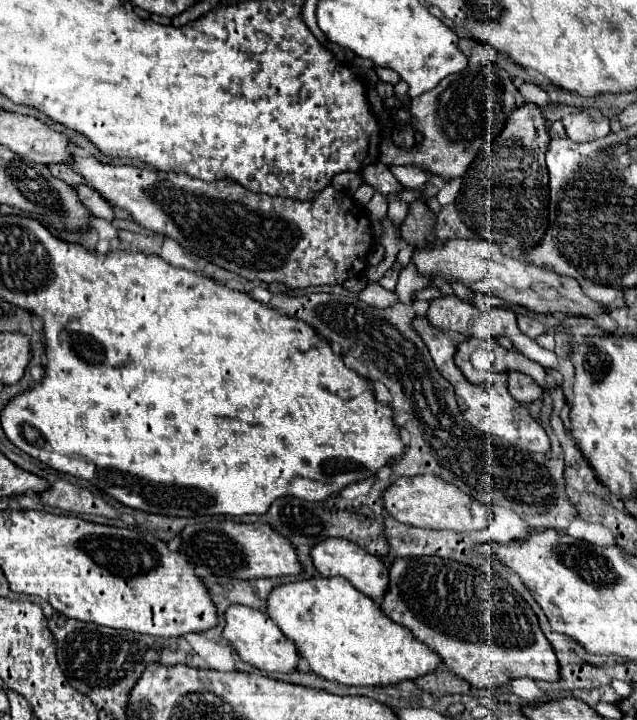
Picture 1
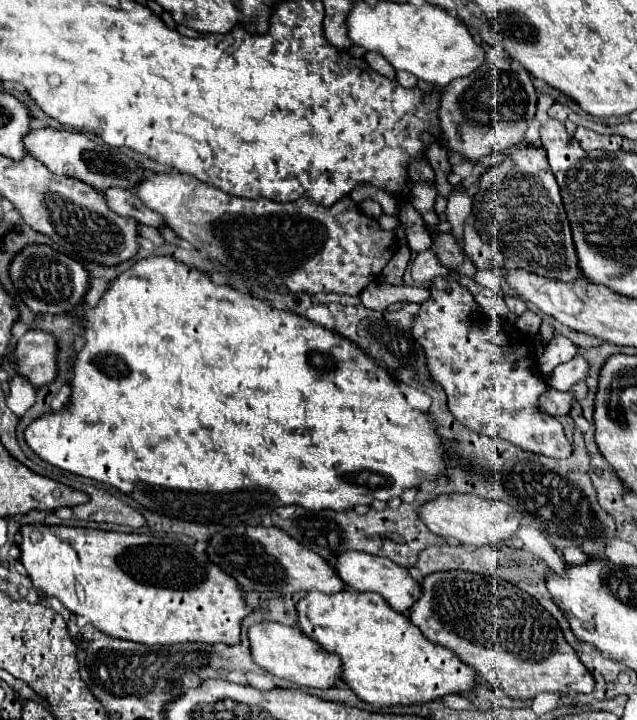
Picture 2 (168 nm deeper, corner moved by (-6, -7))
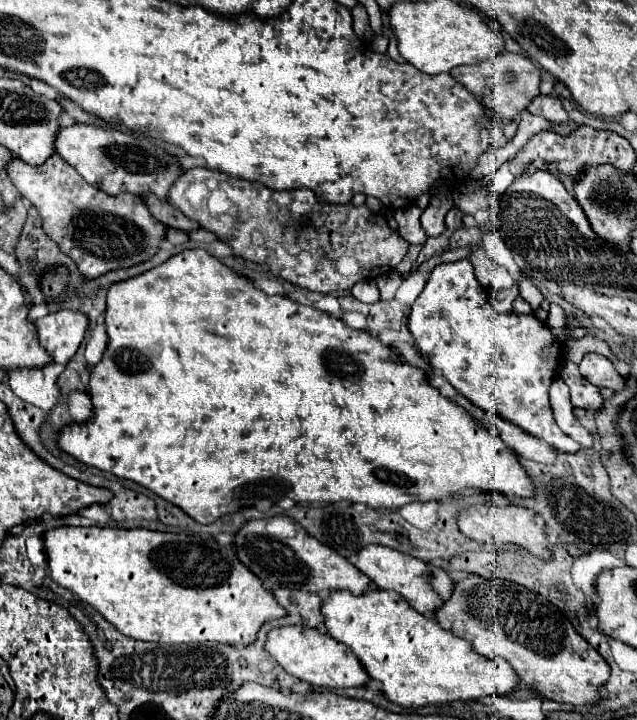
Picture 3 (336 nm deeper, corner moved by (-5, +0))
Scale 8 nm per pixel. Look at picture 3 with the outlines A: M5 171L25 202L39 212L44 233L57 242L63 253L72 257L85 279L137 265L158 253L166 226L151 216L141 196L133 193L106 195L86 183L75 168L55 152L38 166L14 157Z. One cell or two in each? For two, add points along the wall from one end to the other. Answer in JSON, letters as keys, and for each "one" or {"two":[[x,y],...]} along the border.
{"A":"one"}

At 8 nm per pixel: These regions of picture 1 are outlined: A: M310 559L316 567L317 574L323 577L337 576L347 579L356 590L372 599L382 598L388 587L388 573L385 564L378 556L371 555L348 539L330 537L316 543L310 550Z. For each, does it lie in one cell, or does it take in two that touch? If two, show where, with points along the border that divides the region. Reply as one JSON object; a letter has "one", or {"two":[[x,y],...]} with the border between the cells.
{"A":"one"}

